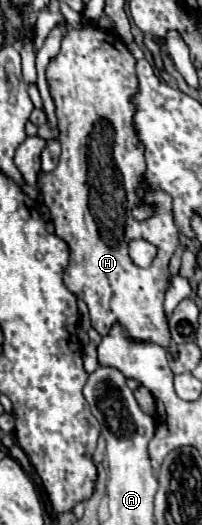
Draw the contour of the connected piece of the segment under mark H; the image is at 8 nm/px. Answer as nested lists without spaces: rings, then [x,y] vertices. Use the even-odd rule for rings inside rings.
[[[62,20],[62,24],[66,28],[66,34],[62,38],[60,52],[50,60],[46,68],[50,96],[56,104],[62,156],[54,172],[38,176],[38,184],[44,196],[44,204],[50,210],[56,236],[60,236],[70,248],[70,264],[64,270],[64,284],[72,294],[88,304],[92,328],[96,328],[102,336],[114,322],[120,322],[130,338],[168,346],[170,332],[162,304],[164,292],[170,282],[168,262],[178,248],[178,228],[172,222],[172,198],[162,190],[146,194],[146,200],[156,202],[158,206],[152,218],[148,218],[146,222],[136,222],[132,218],[132,208],[138,204],[136,188],[140,186],[142,174],[146,170],[142,144],[138,144],[138,136],[132,124],[134,106],[130,104],[130,96],[138,86],[136,58],[130,54],[130,50],[114,30],[100,28],[98,24],[84,24],[82,28],[74,28],[66,20]],[[132,238],[144,238],[158,246],[158,256],[148,268],[138,268],[130,260],[128,242]]]

